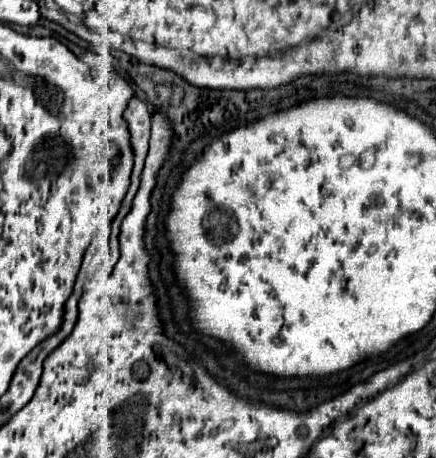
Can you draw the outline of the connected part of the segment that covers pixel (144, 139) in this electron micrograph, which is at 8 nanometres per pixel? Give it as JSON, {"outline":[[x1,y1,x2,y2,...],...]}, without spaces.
{"outline":[[131,98,129,100,123,118,127,122,127,126,129,126,129,140,131,140,131,148,133,148,133,154,135,154,135,166,133,166,131,188,129,188,129,194,125,198,123,210,119,210,117,220,113,222,115,232,117,232,119,222,129,212,129,200,133,200,133,196,135,196,135,192,139,188,139,176,141,176,141,170,143,170,143,164,145,164,145,156,147,156,147,150,149,150,149,128,151,128,149,110,139,98]]}

